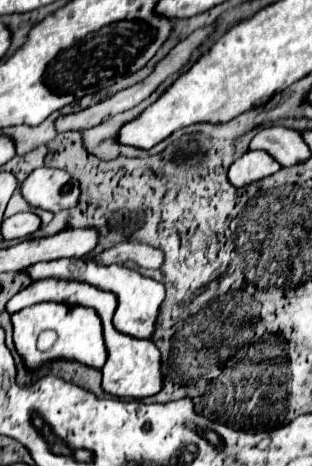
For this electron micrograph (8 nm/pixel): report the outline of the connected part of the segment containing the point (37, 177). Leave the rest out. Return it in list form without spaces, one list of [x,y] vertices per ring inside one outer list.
[[[39,167],[19,185],[19,193],[31,207],[59,213],[77,203],[79,183],[61,169]]]

